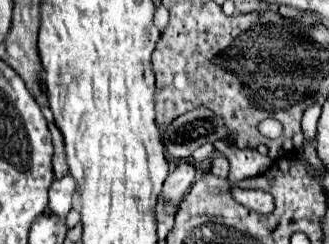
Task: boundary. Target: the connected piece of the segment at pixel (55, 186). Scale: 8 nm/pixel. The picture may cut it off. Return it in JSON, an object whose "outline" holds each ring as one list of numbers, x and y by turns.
{"outline":[[65,175,63,179,57,179,49,187,49,211,57,215,59,219,65,219,71,211,71,191,75,189,75,181]]}

